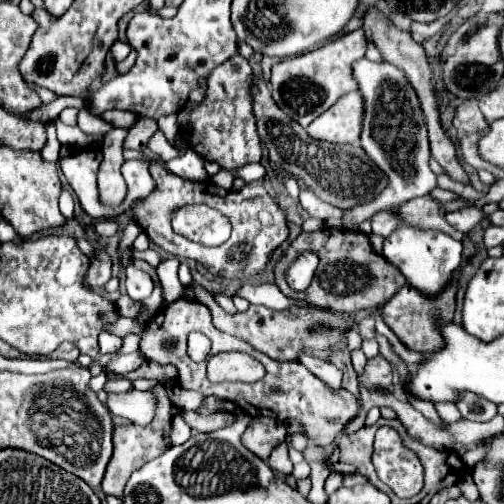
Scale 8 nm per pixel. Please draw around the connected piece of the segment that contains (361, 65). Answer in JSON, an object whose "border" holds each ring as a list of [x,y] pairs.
{"border":[[[360,59],[354,63],[354,77],[358,79],[360,93],[366,99],[366,119],[362,127],[362,149],[386,171],[386,177],[390,179],[386,191],[382,195],[374,197],[368,205],[356,205],[348,209],[342,217],[344,225],[371,220],[376,211],[382,207],[398,207],[398,203],[404,203],[406,199],[426,195],[436,187],[436,175],[428,167],[430,159],[430,147],[428,147],[428,133],[422,119],[422,109],[418,107],[418,97],[414,95],[414,89],[410,83],[406,83],[406,77],[402,71],[398,71],[390,63],[372,63],[368,59]]]}

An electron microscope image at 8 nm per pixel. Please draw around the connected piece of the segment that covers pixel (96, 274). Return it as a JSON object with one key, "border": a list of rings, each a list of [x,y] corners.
{"border":[[[96,251],[96,259],[92,259],[92,267],[88,271],[86,283],[90,283],[90,287],[94,287],[94,291],[100,291],[110,301],[116,301],[120,298],[120,293],[108,293],[104,291],[104,285],[110,281],[110,277],[112,277],[110,257],[104,251]]]}

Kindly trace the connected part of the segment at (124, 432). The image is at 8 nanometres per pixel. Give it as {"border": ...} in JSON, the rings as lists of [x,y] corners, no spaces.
{"border":[[[158,385],[152,389],[158,395],[158,415],[154,417],[154,423],[150,423],[150,427],[114,427],[114,455],[106,467],[104,479],[102,479],[102,491],[106,495],[114,495],[114,497],[122,497],[124,495],[124,485],[128,483],[130,475],[142,467],[146,461],[156,459],[158,455],[162,455],[168,447],[170,447],[170,427],[172,427],[172,415],[170,415],[170,399],[166,395],[166,387]]]}

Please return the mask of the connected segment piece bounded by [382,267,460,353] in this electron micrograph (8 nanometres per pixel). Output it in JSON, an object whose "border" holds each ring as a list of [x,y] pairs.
{"border":[[[460,267],[454,271],[452,281],[440,291],[440,297],[428,297],[410,287],[406,283],[382,309],[382,317],[388,323],[388,327],[398,335],[398,339],[412,351],[420,353],[434,353],[444,347],[444,339],[440,329],[448,325],[454,319],[454,309],[456,309],[456,289],[458,289],[458,277],[460,277]]]}

